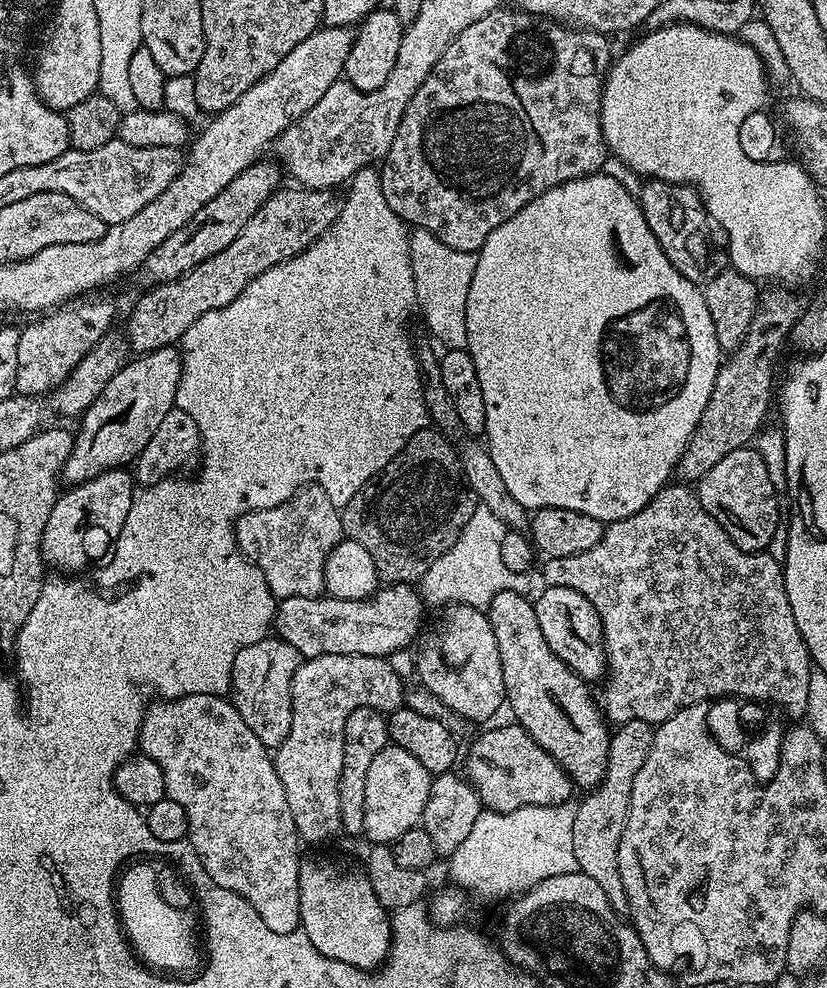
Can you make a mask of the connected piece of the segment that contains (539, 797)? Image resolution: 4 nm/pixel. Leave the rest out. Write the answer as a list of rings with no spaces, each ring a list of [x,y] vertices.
[[[515,722],[482,733],[468,750],[464,774],[489,812],[512,813],[528,805],[558,805],[571,799],[574,785],[565,771]]]

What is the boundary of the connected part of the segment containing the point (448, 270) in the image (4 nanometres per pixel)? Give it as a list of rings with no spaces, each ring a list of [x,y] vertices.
[[[415,228],[409,233],[408,245],[410,246],[411,273],[414,274],[415,294],[417,309],[422,312],[424,322],[433,336],[440,340],[443,347],[463,348],[466,346],[466,297],[470,290],[470,281],[474,276],[478,254],[470,251],[454,250],[446,246],[436,234],[430,230]]]

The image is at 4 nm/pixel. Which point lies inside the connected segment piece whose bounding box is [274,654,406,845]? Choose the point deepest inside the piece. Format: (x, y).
(326, 689)

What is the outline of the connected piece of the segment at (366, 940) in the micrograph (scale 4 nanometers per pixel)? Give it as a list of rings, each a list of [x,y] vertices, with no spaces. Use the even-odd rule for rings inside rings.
[[[301,859],[298,870],[300,928],[310,938],[314,950],[326,958],[346,962],[355,968],[376,970],[388,959],[388,951],[392,948],[392,922],[389,909],[384,908],[374,895],[374,886],[370,886],[368,873],[356,868],[347,868],[336,860]]]

